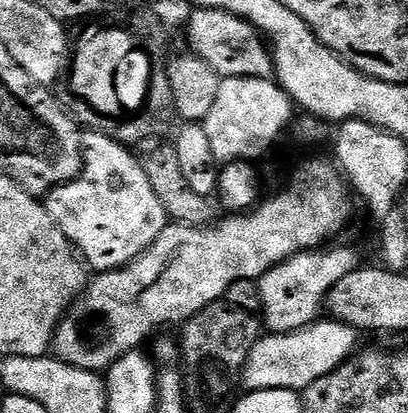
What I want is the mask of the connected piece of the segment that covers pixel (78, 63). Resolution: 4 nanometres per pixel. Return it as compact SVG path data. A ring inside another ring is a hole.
M122 27L122 29L90 29L79 41L76 41L72 49L72 60L68 65L68 71L76 71L76 75L68 75L68 80L71 83L76 83L76 89L78 89L78 95L80 95L78 97L78 109L72 114L79 126L84 127L84 97L106 113L114 113L116 109L122 111L124 95L123 88L120 88L120 84L118 85L118 68L133 55L134 49L136 51L136 40L128 27Z

